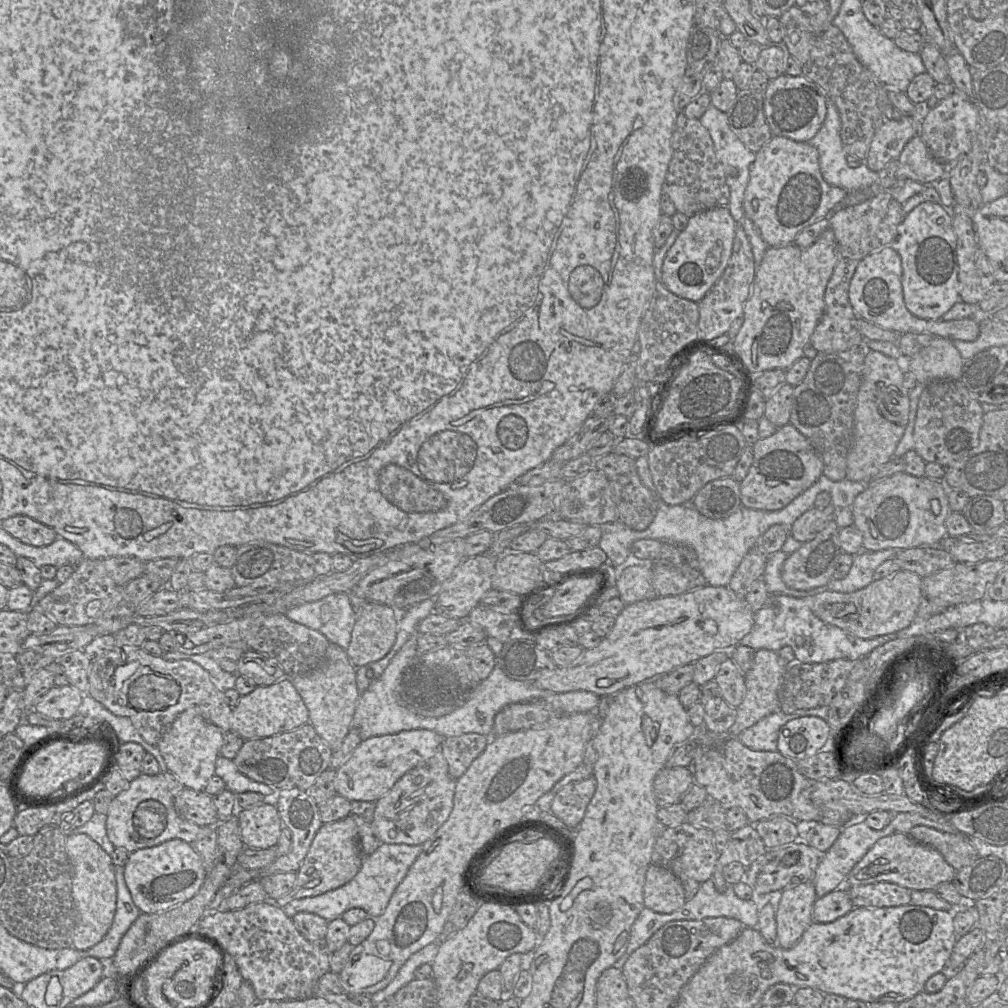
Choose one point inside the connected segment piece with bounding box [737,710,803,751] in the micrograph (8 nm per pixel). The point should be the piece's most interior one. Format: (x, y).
(762, 736)

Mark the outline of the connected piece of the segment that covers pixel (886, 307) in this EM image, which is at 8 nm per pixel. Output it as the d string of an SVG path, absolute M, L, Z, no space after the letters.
M890 246L872 252L859 261L849 286L849 301L857 318L864 319L896 333L926 333L951 341L971 342L980 334L979 323L974 318L960 320L926 320L914 316L906 308L902 289L902 261Z

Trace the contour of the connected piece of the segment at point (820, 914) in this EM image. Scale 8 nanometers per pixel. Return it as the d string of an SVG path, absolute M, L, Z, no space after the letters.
M844 885L816 899L812 910L813 922L831 923L848 914L853 908L848 886Z

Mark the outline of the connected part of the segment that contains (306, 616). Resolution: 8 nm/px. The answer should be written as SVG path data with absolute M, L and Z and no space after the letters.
M335 593L318 601L295 606L288 609L285 615L294 622L319 631L345 651L357 620L348 593Z

